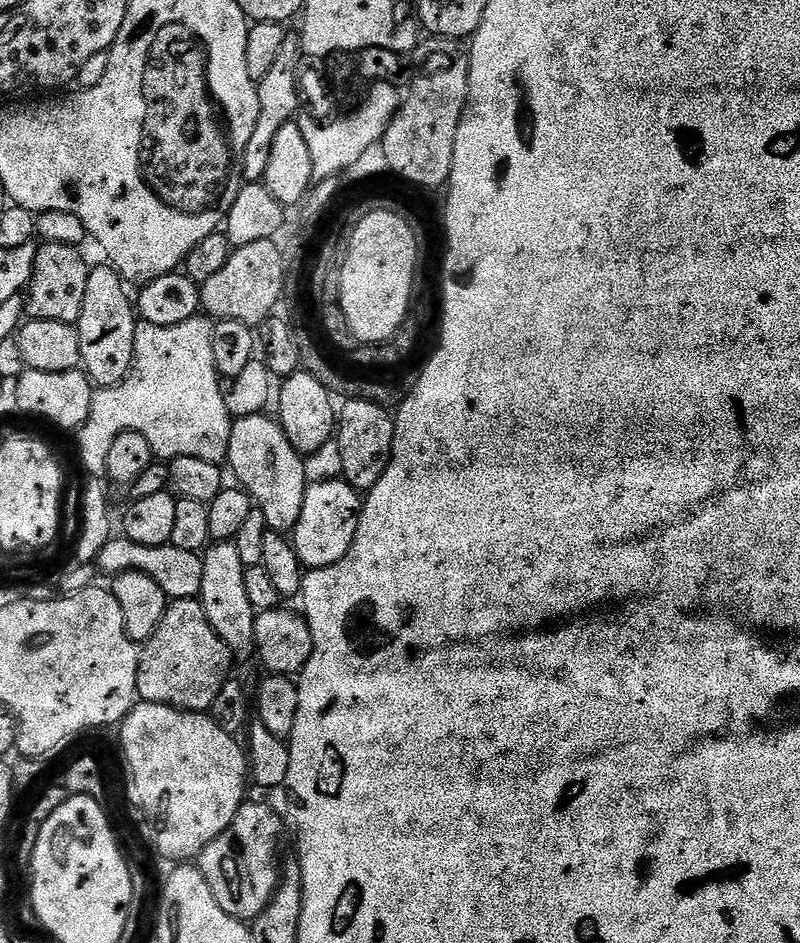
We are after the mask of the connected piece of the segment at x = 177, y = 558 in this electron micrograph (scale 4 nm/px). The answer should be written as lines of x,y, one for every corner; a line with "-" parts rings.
113,538
110,542
106,542
106,546
102,546
102,550
94,564
95,567
100,567
108,575
108,578
115,578
124,572
130,571
146,574
150,578
154,578
154,582
158,582
158,586
162,586
162,590
168,596
169,601
194,600
199,597
202,590
201,553
191,552
190,550
178,550
178,546
174,546
171,543
163,544
162,546
138,546
138,542
130,542
123,538

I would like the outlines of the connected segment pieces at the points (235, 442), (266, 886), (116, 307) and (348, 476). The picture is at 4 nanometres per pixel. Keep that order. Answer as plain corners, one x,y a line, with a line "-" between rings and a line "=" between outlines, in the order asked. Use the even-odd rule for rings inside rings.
263,413
246,415
237,417
233,421
226,462
237,478
235,481
244,488
246,493
252,497
253,503
262,510
269,531
288,534
295,528
298,518
301,517
302,503
305,502
305,490
309,485
305,474
305,459
286,438
279,423
275,419
270,420
267,416
=
245,802
238,810
238,814
234,814
234,822
230,822
230,826
226,826
226,830
222,830
222,834
218,834
214,842
210,842
201,850
198,857
200,873
206,878
210,890
214,890
214,898
218,898
218,906
222,906
226,914
251,922
258,914
262,914
262,910
266,910
270,898
276,893
282,875
280,835
283,832
284,824
270,805
=
101,262
97,268
96,265
89,267
86,299
74,327
80,343
80,363
96,388
109,388
122,382
132,365
138,313
127,290
126,281
107,263
=
345,399
338,408
338,423
334,429
334,441
341,451
343,479
361,494
368,493
382,478
392,457
396,421
393,413
383,404
365,400

